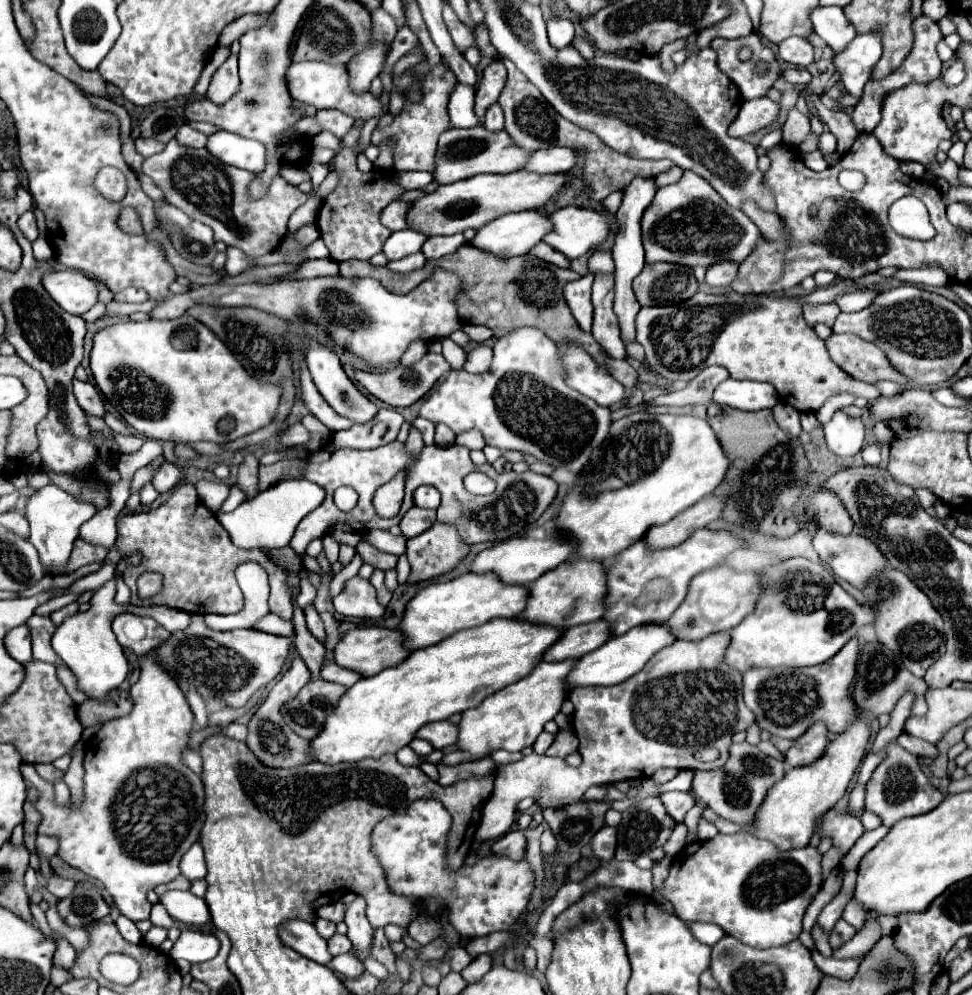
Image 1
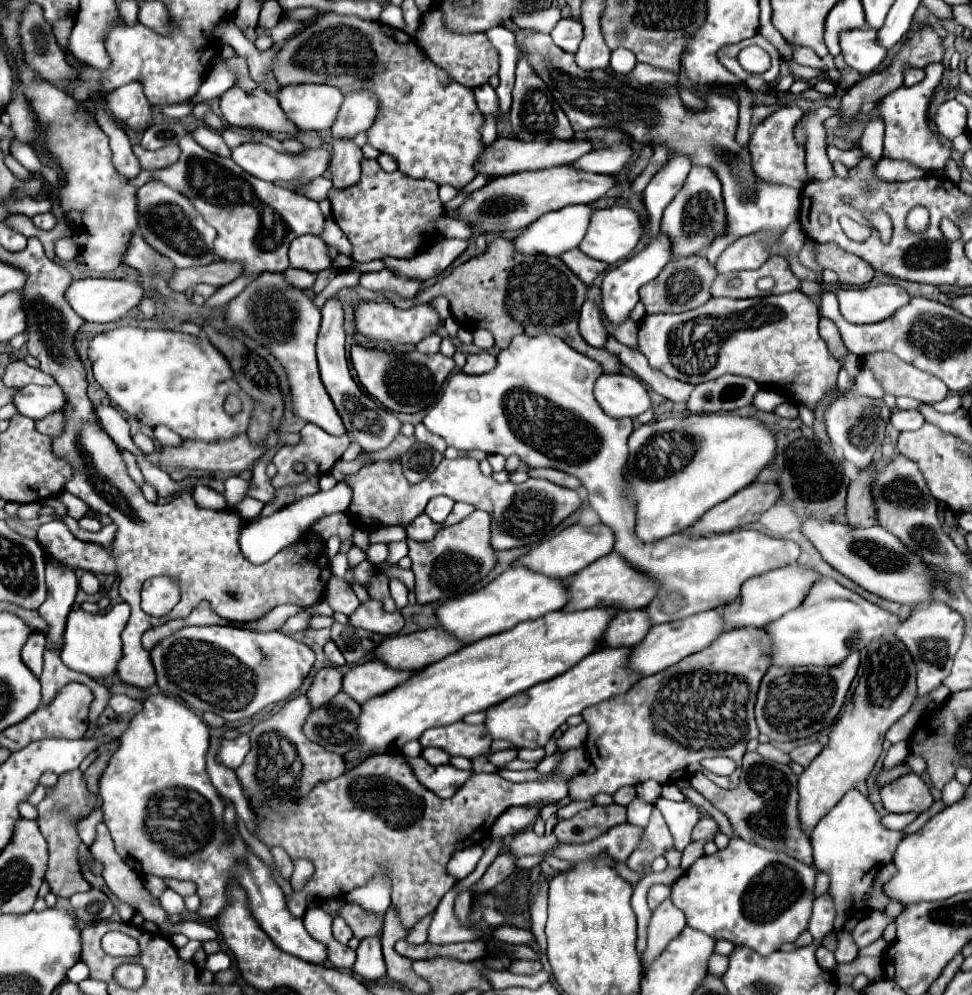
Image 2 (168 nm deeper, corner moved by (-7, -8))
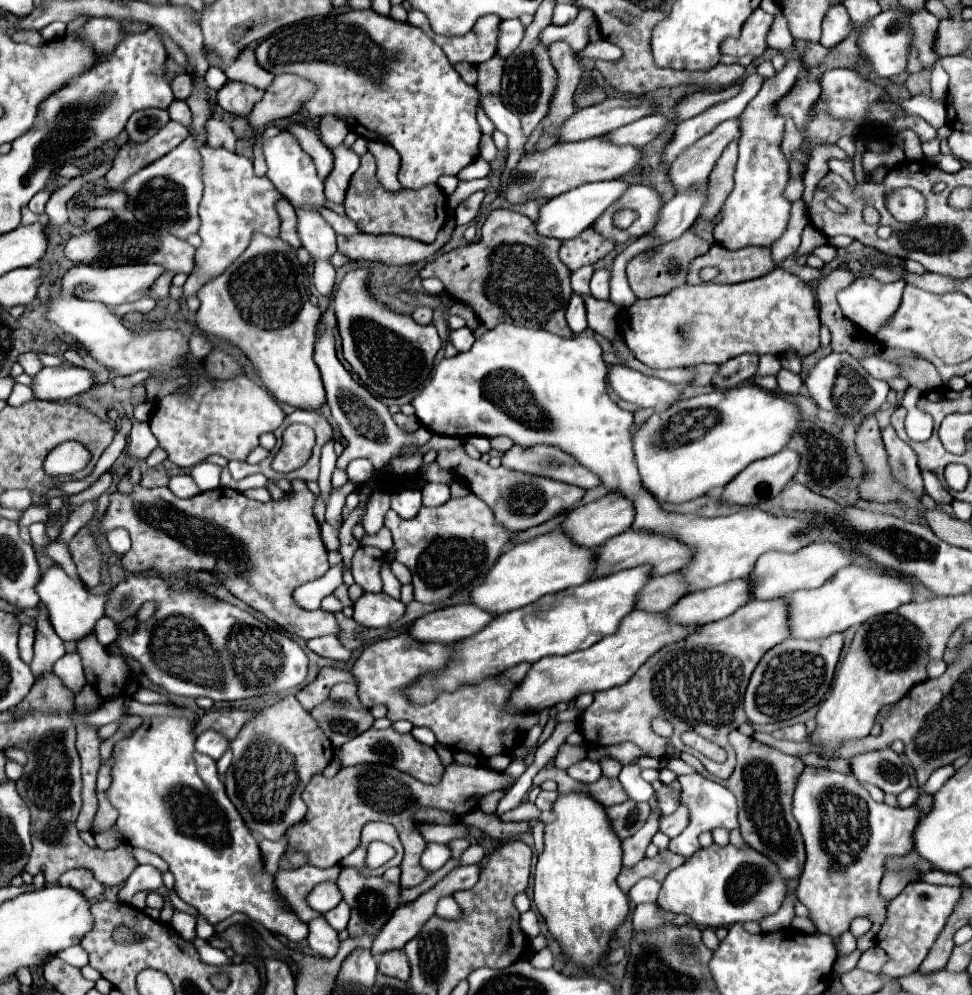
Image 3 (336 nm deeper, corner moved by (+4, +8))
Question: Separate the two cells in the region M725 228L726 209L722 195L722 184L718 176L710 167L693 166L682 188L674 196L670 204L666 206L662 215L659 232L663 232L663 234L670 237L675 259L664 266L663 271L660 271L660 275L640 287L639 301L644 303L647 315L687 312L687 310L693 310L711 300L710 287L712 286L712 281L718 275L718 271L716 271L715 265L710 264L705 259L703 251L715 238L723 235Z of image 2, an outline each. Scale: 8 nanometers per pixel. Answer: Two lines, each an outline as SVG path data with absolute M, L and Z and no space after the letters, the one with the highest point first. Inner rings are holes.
M693 166L682 188L666 206L659 232L668 235L675 258L701 254L726 228L726 209L722 184L712 168Z
M703 253L675 258L664 266L660 275L640 287L639 301L644 303L647 315L693 310L711 300L710 287L716 275L715 265L710 264Z

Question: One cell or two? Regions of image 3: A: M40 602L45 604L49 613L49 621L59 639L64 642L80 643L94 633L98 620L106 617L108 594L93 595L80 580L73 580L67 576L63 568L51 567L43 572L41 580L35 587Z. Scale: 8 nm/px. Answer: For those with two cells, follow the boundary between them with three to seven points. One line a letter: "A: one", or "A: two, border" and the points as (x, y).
A: one

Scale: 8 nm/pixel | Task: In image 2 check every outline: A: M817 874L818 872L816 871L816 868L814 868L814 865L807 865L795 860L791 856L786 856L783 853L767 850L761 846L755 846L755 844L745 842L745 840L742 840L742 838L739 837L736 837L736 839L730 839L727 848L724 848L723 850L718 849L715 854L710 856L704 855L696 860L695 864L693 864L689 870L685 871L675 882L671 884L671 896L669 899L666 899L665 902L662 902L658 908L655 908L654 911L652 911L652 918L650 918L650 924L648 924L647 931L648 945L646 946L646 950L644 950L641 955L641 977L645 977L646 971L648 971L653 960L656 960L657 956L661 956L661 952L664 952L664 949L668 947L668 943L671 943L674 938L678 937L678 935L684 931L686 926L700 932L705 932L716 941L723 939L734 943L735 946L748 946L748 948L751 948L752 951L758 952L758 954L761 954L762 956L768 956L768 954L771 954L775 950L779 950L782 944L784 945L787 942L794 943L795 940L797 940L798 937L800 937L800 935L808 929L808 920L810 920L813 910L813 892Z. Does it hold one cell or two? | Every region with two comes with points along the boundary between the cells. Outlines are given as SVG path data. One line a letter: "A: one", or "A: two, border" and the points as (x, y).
A: two, border (670, 898), (673, 905), (684, 914), (687, 925)

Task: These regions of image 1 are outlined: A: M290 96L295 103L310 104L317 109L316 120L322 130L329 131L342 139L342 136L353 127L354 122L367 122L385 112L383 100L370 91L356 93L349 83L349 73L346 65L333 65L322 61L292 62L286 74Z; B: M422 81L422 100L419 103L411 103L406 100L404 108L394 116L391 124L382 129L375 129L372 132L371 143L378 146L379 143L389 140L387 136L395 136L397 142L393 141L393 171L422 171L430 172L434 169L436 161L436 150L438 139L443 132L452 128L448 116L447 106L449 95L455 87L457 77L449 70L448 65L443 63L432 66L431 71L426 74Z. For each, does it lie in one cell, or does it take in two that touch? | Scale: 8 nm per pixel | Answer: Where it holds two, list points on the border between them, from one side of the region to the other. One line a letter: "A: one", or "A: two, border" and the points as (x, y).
A: two, border (317, 109), (324, 107), (340, 109), (355, 121)
B: one

